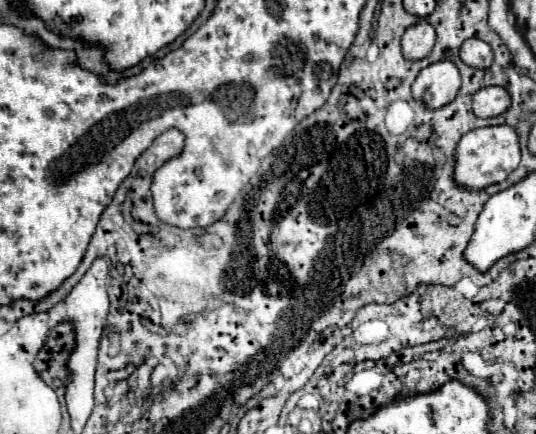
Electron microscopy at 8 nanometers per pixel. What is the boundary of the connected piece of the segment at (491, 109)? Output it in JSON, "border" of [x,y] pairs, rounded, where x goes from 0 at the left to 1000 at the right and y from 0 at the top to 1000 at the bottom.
{"border":[[[903,200],[892,214],[884,214],[884,265],[888,270],[925,270],[933,260],[940,260],[951,242],[951,224],[944,205],[933,200]]]}

